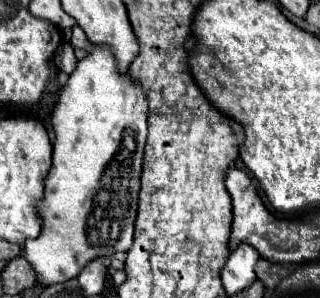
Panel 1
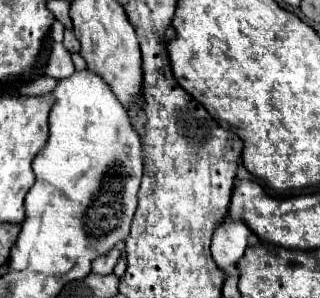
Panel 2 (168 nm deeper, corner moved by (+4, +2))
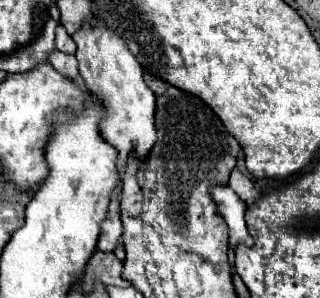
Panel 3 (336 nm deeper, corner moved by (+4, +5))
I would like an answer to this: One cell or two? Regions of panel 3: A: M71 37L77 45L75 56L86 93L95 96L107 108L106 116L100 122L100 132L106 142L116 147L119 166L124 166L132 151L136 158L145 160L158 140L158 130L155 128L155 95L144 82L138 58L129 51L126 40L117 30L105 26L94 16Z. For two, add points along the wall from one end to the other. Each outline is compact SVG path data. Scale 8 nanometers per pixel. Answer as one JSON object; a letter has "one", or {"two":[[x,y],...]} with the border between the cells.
{"A":"one"}

